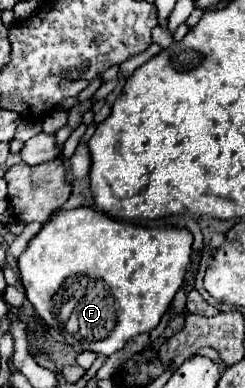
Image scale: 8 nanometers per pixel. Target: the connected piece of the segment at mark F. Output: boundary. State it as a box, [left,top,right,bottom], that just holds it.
[19,208,193,354]

